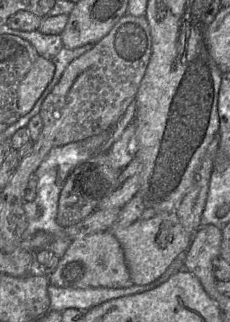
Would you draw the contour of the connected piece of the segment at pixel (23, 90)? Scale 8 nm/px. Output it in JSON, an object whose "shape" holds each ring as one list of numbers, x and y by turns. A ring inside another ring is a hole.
{"shape":[[39,56,18,87,17,106,20,117,32,110,51,82,54,73,55,65,52,59]]}

